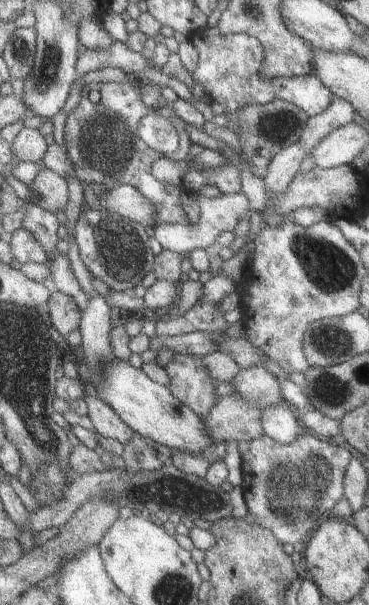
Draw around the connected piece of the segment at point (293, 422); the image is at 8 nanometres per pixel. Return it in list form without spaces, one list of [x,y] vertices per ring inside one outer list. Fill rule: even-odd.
[[[287,403],[264,407],[261,410],[261,423],[264,435],[283,445],[290,444],[306,431],[296,412]]]

